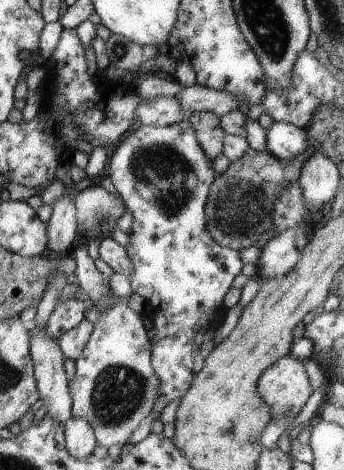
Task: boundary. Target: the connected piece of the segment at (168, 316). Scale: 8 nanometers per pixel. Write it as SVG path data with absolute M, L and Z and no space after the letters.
M188 119L166 127L143 126L137 130L133 129L125 134L108 163L107 177L110 177L128 212L132 214L130 241L125 247L133 261L133 274L129 280L132 291L142 295L145 301L148 301L148 305L152 305L151 323L154 339L151 341L151 364L159 379L158 397L150 415L129 437L133 444L141 442L151 434L150 425L156 418L160 418L162 409L169 401L181 398L194 383L197 373L204 367L206 358L215 348L213 338L217 330L216 325L224 319L224 296L234 278L241 273L244 264L239 251L221 246L207 228L208 216L205 207L212 182L216 179L216 171L212 164Z

